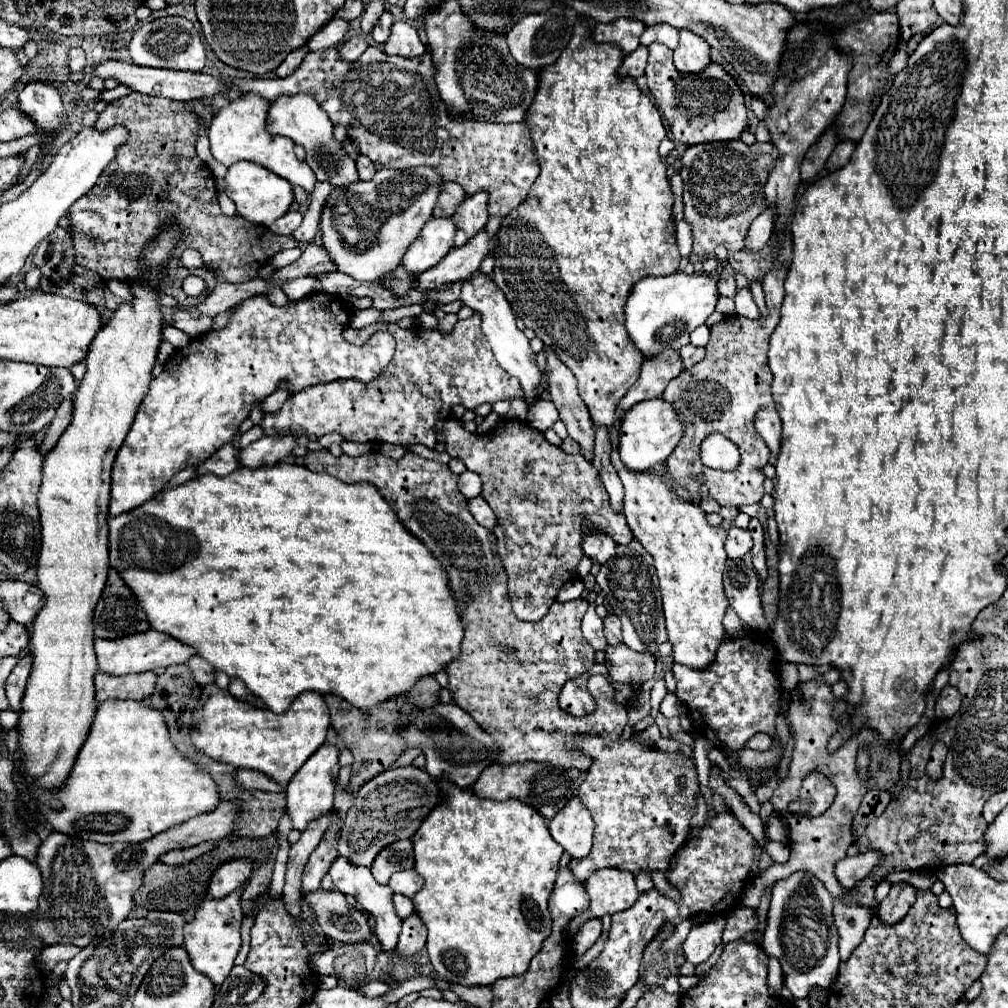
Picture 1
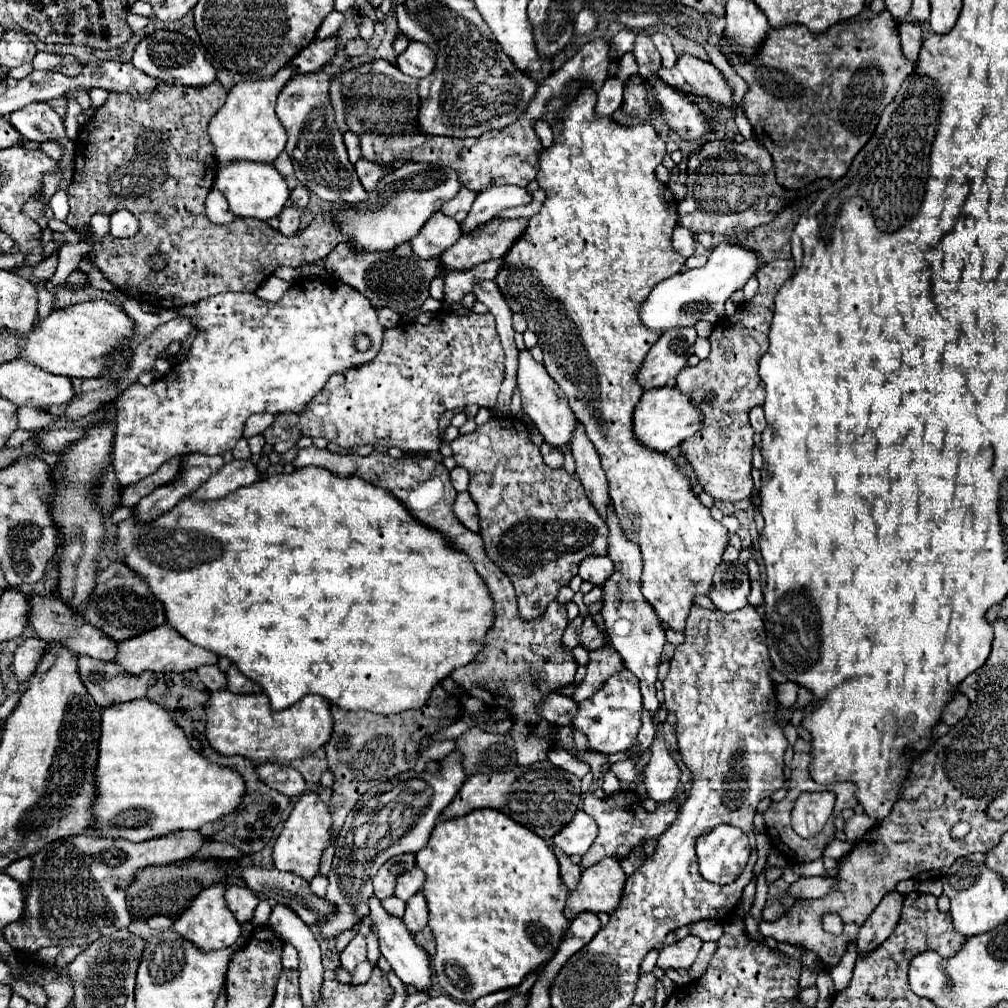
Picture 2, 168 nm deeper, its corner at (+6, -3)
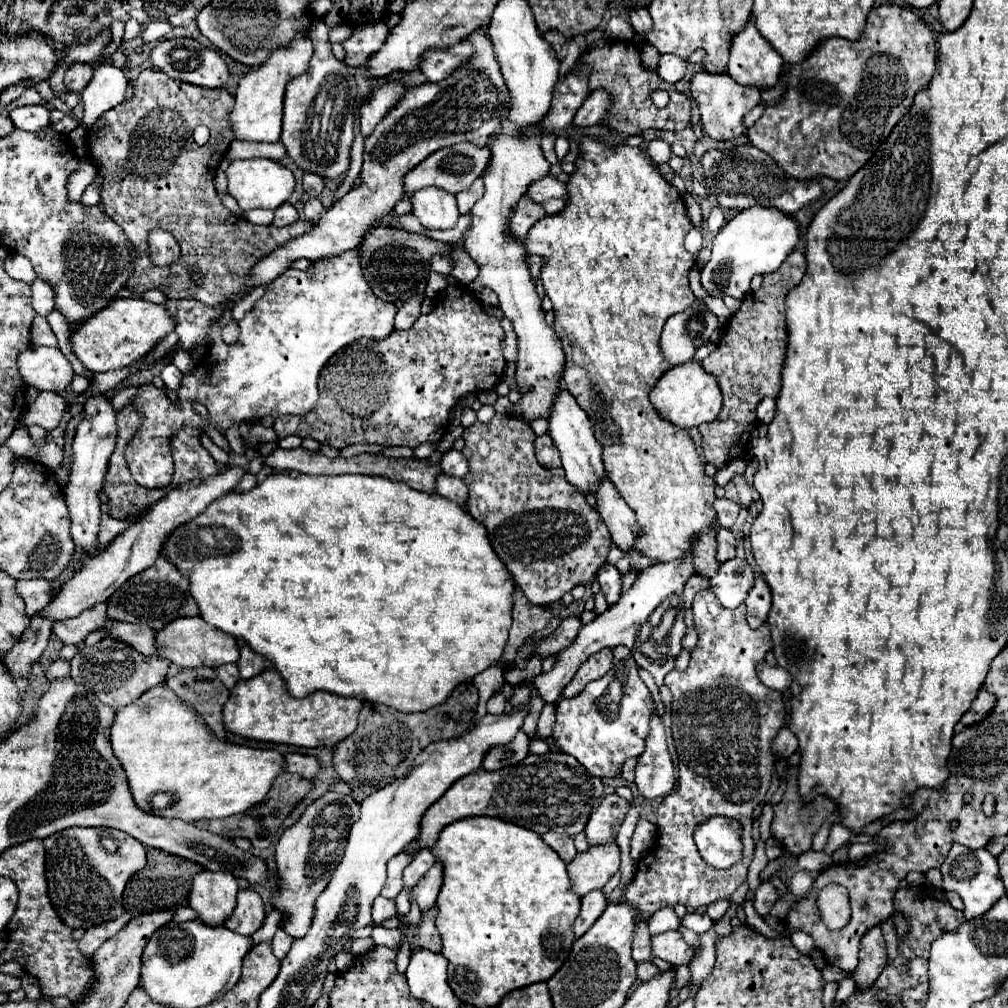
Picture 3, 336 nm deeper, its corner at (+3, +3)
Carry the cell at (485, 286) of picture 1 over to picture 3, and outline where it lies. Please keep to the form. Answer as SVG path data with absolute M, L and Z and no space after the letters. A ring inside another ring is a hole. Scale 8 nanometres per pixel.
M564 390L558 394L558 400L554 404L554 410L550 412L548 422L550 422L550 436L562 456L562 468L566 470L566 480L574 484L584 496L596 494L598 484L602 482L602 478L606 478L606 472L602 462L602 444L594 438L594 428L588 414L578 406L574 396Z

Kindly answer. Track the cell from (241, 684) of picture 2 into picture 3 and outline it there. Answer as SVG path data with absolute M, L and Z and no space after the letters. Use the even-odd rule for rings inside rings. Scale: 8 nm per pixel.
M244 646L242 652L240 652L238 666L240 666L240 678L248 680L248 678L254 678L254 676L262 674L264 670L272 668L272 662L268 662L262 656L258 656L250 646Z

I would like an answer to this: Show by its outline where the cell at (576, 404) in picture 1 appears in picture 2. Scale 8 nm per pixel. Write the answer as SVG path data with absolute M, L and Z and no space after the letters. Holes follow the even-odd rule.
M575 420L575 434L571 436L571 452L573 452L573 458L575 458L579 480L581 480L583 488L585 488L589 500L599 510L601 518L605 518L607 502L609 502L609 490L607 490L605 472L601 468L599 454L591 446L591 440L587 438L585 426L579 420Z

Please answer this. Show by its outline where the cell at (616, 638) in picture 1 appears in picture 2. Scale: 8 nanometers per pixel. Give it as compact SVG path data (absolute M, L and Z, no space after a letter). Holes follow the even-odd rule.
M591 614L585 616L585 622L583 622L583 628L579 634L579 644L587 646L589 650L597 650L607 644L603 630L597 626L597 622L591 618Z

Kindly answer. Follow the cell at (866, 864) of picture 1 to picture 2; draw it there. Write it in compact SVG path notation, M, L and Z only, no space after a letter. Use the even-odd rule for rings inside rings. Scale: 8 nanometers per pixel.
M829 876L799 878L795 884L791 884L787 894L795 896L795 898L823 898L825 894L829 894L829 890L833 890L835 882L837 882L837 876L835 878L829 878Z

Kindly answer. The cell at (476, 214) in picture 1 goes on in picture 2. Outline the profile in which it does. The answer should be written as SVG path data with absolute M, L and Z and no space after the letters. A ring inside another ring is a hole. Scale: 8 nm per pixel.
M493 186L489 190L483 190L477 194L471 206L471 212L467 214L465 222L461 224L463 234L473 232L477 226L495 218L505 208L521 206L529 202L531 202L531 194L519 186Z

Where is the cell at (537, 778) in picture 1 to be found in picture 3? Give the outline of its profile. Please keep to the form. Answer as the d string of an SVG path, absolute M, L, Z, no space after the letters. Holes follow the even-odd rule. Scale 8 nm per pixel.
M548 752L544 756L528 754L518 766L508 766L496 772L482 768L454 782L446 794L424 812L418 840L410 844L406 852L414 854L422 848L432 848L434 840L438 840L438 832L444 826L470 816L502 818L504 822L518 824L538 834L552 830L576 836L584 830L590 812L598 808L602 798L602 778L590 776L590 772L586 772L586 768L582 768L582 764L578 764L578 760L572 756L560 752Z

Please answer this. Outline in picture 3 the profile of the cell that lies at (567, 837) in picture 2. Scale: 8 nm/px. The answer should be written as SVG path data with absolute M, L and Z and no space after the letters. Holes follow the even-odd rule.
M608 794L602 804L592 812L586 824L586 840L588 844L608 844L614 842L618 834L618 824L622 824L626 812L630 808L630 800L624 800L616 794Z

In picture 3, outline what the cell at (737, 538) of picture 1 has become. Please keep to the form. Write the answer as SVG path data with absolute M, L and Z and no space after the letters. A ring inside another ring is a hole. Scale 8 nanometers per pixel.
M720 528L716 534L716 540L718 540L718 564L736 556L736 538L730 530Z

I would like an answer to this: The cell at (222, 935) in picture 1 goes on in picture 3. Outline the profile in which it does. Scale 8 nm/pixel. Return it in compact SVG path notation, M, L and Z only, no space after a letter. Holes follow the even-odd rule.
M202 870L192 880L190 908L200 914L200 920L210 926L220 926L236 908L238 880L230 872Z

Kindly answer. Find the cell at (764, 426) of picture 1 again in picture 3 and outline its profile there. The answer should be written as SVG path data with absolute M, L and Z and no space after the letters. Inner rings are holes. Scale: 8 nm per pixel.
M764 398L758 404L758 422L760 424L770 424L776 416L776 398Z

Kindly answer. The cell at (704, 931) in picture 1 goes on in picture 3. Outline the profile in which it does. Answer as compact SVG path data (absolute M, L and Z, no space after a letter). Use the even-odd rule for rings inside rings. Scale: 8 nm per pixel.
M678 930L652 936L650 938L650 948L652 948L656 958L662 958L662 960L670 962L672 966L688 964L692 960L692 950L684 942L684 938Z

